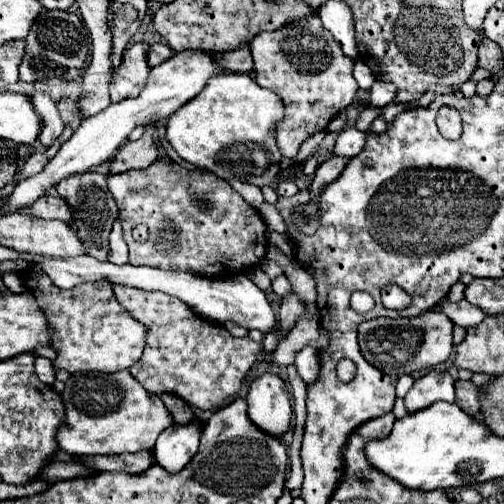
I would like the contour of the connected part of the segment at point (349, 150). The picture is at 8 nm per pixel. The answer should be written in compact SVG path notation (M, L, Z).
M348 127L338 135L338 141L334 145L334 155L342 155L342 157L356 157L366 143L368 135L358 131L356 127Z

